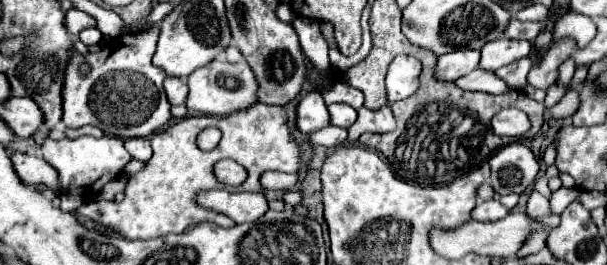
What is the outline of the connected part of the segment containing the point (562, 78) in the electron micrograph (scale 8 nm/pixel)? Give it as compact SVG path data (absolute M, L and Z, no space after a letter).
M566 59L566 63L562 63L562 65L560 65L558 81L560 81L560 83L564 83L564 85L568 85L568 83L570 83L570 79L572 79L572 75L574 75L574 69L576 69L574 59Z

